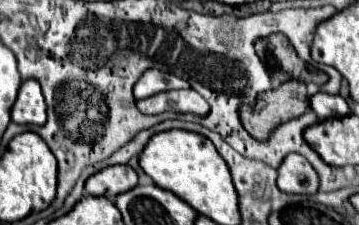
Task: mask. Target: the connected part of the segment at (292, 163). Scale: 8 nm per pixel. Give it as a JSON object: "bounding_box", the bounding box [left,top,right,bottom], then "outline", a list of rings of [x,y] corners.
{"bounding_box":[277,153,319,195],"outline":[[[291,153],[279,165],[277,185],[285,193],[305,195],[305,193],[317,193],[319,179],[317,179],[315,169],[311,167],[311,163],[305,157]]]}

